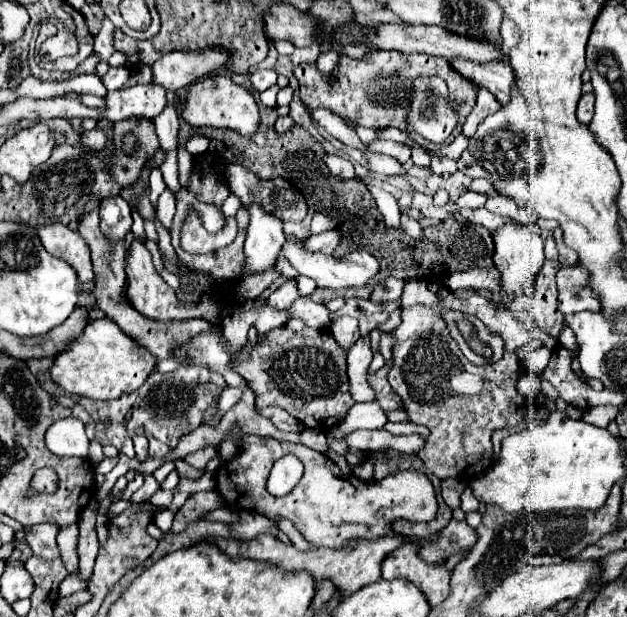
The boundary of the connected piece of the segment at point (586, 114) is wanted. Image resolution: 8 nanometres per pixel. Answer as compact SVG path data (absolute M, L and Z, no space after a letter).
M584 93L584 95L580 97L576 115L578 115L578 119L580 119L582 123L590 123L590 121L592 121L592 113L594 113L594 97L592 97L592 93Z

